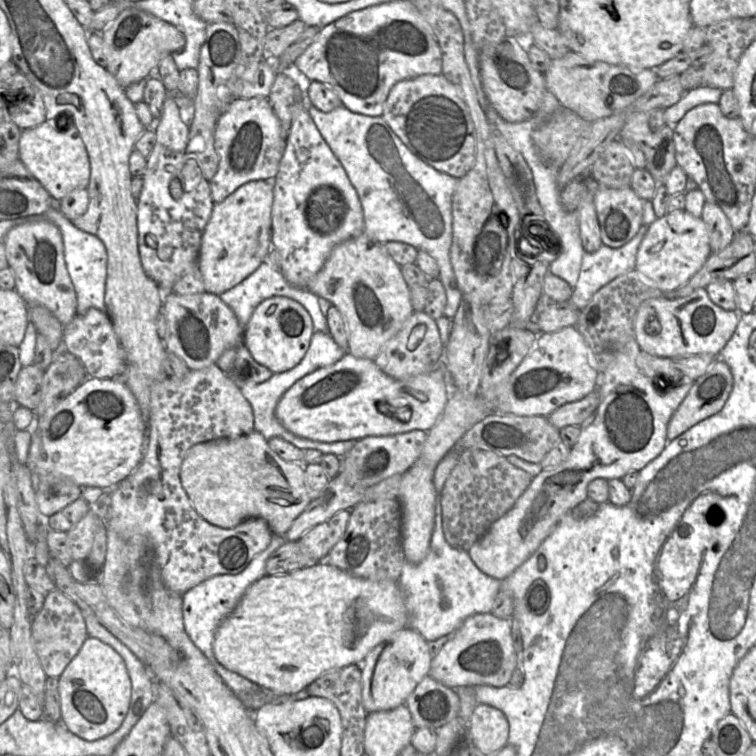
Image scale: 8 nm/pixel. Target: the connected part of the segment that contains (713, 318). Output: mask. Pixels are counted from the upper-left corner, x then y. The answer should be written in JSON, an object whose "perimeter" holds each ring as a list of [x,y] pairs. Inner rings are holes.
{"perimeter":[[[698,288],[686,297],[652,298],[642,302],[636,313],[634,334],[639,348],[654,356],[718,356],[732,337],[739,317],[738,311],[727,311],[714,304],[706,288]]]}

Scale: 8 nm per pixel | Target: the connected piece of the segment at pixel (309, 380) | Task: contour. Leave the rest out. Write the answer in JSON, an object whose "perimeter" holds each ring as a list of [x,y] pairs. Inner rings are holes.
{"perimeter":[[[347,352],[335,364],[320,368],[292,385],[279,400],[275,415],[294,435],[324,443],[396,435],[412,430],[428,432],[438,422],[456,389],[442,364],[427,373],[399,381],[386,375],[374,360],[359,359]],[[416,392],[424,393],[427,400],[418,400]],[[395,407],[408,407],[410,420],[401,422],[392,417],[390,413]]]}

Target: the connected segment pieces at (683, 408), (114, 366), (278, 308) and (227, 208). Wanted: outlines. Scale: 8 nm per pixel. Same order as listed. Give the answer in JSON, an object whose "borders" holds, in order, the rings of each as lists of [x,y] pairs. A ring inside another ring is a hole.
{"borders":[[[[716,358],[705,374],[696,379],[667,426],[668,442],[724,407],[733,388],[729,366]]],[[[90,308],[84,315],[76,315],[73,320],[63,326],[63,342],[68,352],[76,356],[84,366],[87,377],[96,379],[120,378],[126,370],[126,355],[115,334],[112,321],[105,311]]],[[[274,296],[255,308],[244,330],[244,344],[257,363],[276,374],[291,370],[300,363],[313,333],[311,316],[300,303],[288,297]]],[[[254,180],[240,186],[220,203],[215,203],[211,217],[204,229],[198,256],[198,268],[203,276],[205,292],[220,295],[235,287],[251,275],[271,250],[271,227],[273,205],[272,181]]]]}

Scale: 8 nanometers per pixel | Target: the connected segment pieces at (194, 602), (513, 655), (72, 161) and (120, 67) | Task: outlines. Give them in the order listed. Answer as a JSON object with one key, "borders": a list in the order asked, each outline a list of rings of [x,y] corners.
{"borders":[[[[273,534],[268,547],[256,555],[243,571],[238,574],[214,575],[192,587],[182,595],[182,616],[186,633],[233,692],[241,692],[257,684],[238,673],[228,670],[217,661],[213,652],[215,633],[223,620],[234,610],[247,588],[266,575],[265,566],[269,556],[286,542],[287,540],[284,536]]],[[[489,613],[468,617],[454,632],[438,654],[431,658],[429,675],[448,688],[488,685],[506,686],[518,664],[518,655],[511,637],[510,619],[500,619]]],[[[61,112],[53,119],[22,130],[19,139],[19,158],[27,170],[40,182],[53,199],[60,201],[75,189],[86,189],[90,179],[90,162],[82,138],[68,112]]],[[[127,8],[102,32],[105,43],[106,70],[110,72],[122,88],[132,83],[146,80],[154,74],[159,61],[173,52],[182,52],[186,39],[174,25],[150,13],[136,8]]]]}

